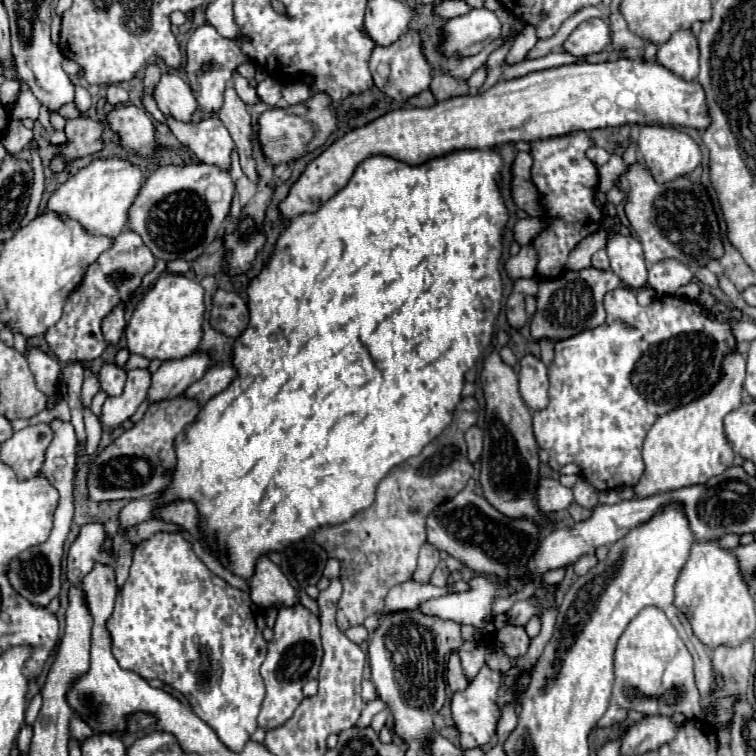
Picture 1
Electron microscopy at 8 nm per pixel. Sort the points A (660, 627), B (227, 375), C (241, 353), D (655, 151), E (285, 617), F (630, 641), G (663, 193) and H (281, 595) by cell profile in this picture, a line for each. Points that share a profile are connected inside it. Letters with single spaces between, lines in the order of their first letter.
A F
B
C
D
E
G
H

